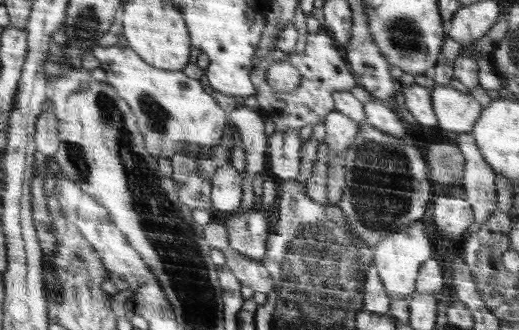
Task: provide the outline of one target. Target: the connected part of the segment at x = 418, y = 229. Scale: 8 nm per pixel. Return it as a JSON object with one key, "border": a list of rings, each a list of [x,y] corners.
{"border":[[[420,220],[413,221],[397,233],[390,233],[381,243],[375,245],[373,253],[374,264],[379,273],[379,279],[387,291],[387,297],[391,301],[397,301],[397,299],[406,299],[414,294],[417,288],[418,273],[422,265],[434,256],[435,250],[431,239],[425,233],[425,225]]]}

